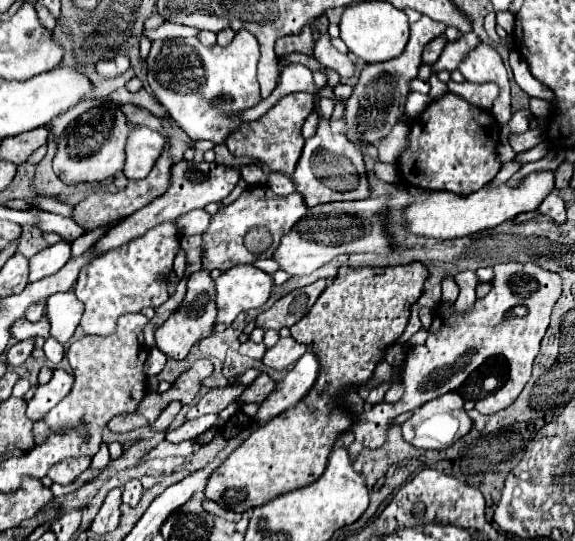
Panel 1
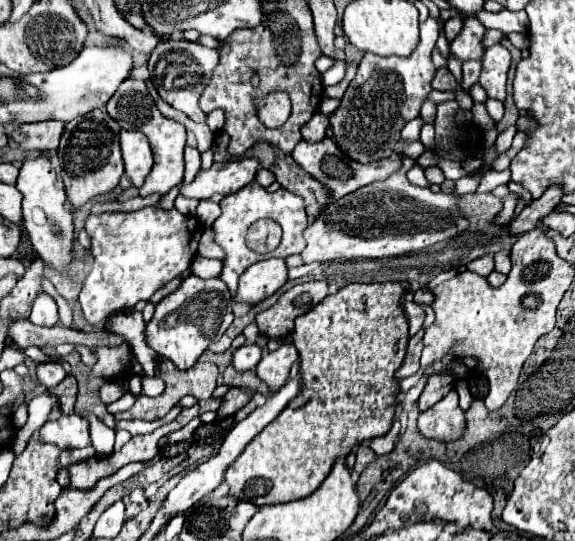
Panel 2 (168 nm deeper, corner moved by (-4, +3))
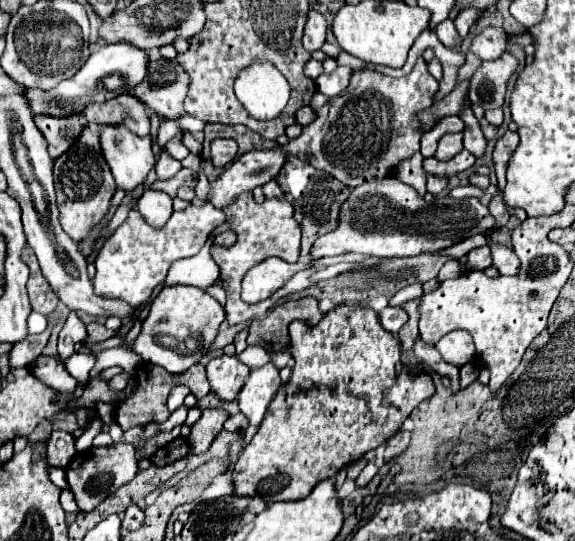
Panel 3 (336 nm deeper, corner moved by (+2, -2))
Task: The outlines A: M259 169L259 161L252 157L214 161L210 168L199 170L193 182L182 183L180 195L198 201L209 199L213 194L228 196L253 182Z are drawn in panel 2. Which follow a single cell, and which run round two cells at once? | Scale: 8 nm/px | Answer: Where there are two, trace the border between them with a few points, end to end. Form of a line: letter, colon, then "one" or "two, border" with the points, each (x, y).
A: one

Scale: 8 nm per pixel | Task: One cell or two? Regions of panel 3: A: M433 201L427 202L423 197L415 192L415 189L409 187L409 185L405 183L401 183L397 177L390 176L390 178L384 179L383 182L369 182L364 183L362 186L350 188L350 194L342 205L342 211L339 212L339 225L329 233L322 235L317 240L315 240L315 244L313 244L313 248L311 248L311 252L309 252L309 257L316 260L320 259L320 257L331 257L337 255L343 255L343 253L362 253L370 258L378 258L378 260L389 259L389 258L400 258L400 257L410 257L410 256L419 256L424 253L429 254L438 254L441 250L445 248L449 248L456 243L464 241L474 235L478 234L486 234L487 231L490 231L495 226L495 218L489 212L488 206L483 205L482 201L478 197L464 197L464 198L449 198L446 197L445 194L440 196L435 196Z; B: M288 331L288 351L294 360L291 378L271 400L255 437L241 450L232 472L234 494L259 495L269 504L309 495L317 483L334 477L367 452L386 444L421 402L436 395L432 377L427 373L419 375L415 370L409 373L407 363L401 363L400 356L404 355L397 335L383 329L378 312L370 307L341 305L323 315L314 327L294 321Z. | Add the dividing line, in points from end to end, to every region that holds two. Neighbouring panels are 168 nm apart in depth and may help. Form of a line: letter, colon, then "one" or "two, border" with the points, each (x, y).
A: one
B: one

